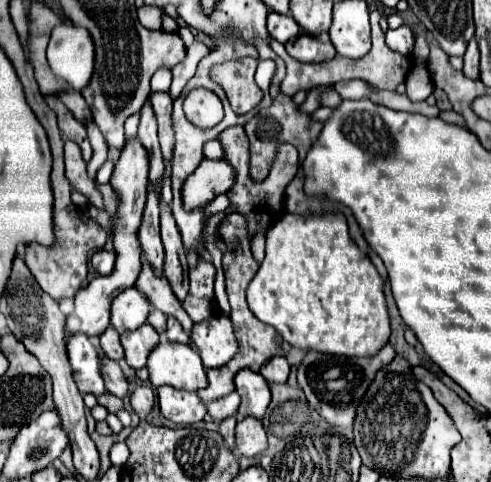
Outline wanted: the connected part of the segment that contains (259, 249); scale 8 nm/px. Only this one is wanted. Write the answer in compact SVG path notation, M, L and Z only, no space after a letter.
M265 229L265 231L259 231L259 233L255 233L255 239L251 241L253 255L255 255L255 259L257 259L259 263L261 263L263 255L265 255L265 233L267 233L267 229Z

